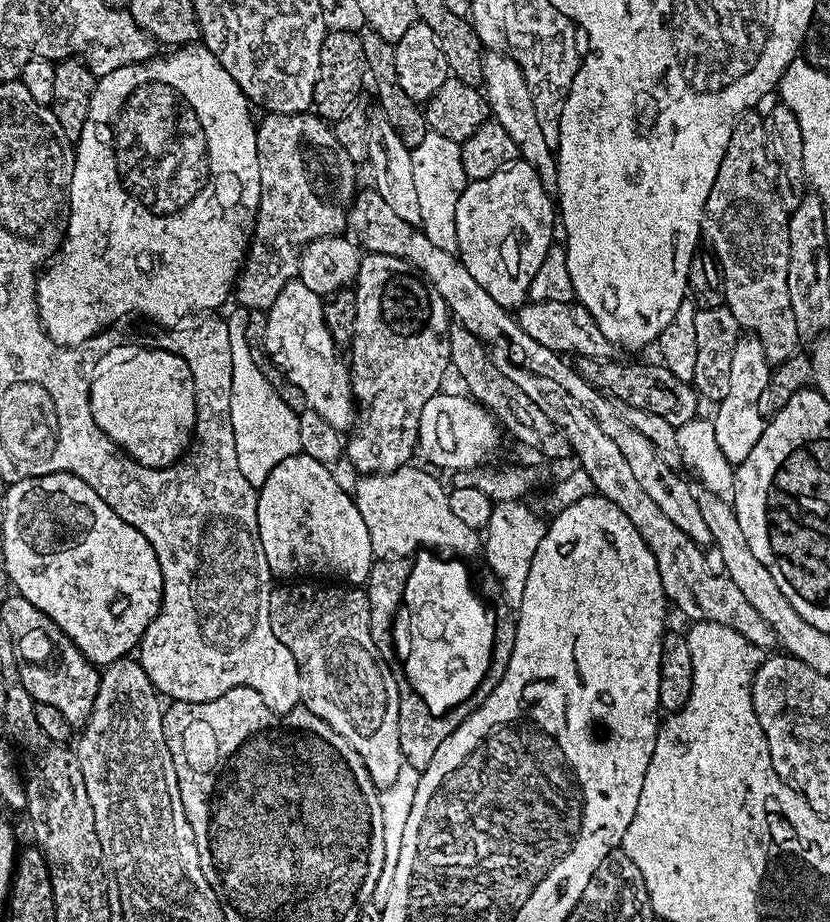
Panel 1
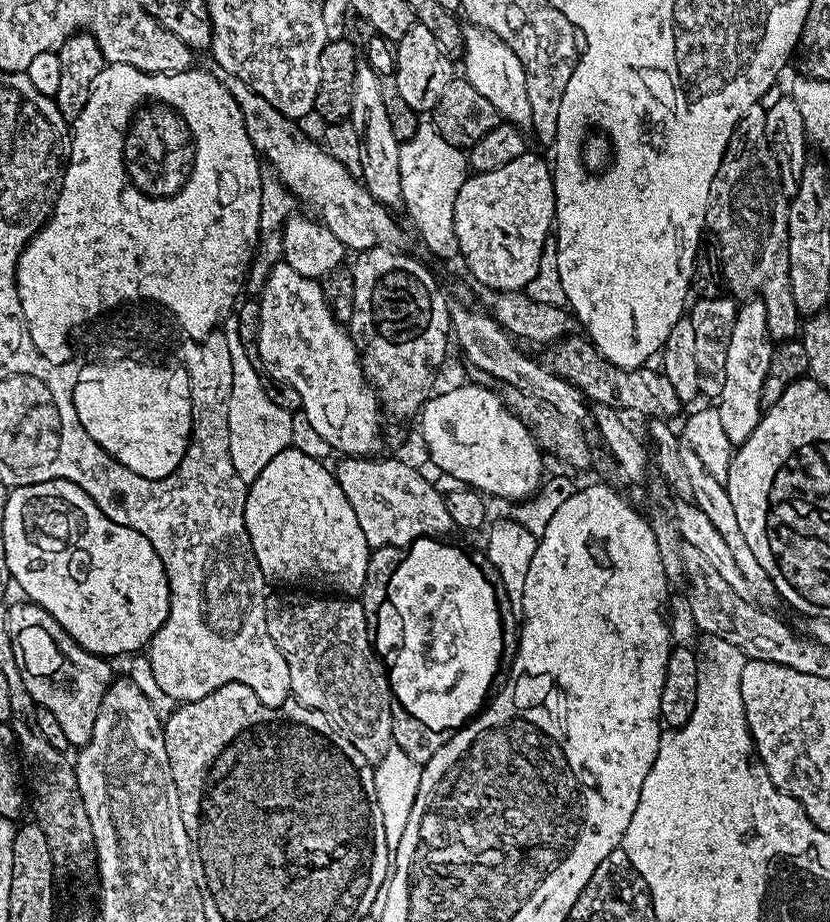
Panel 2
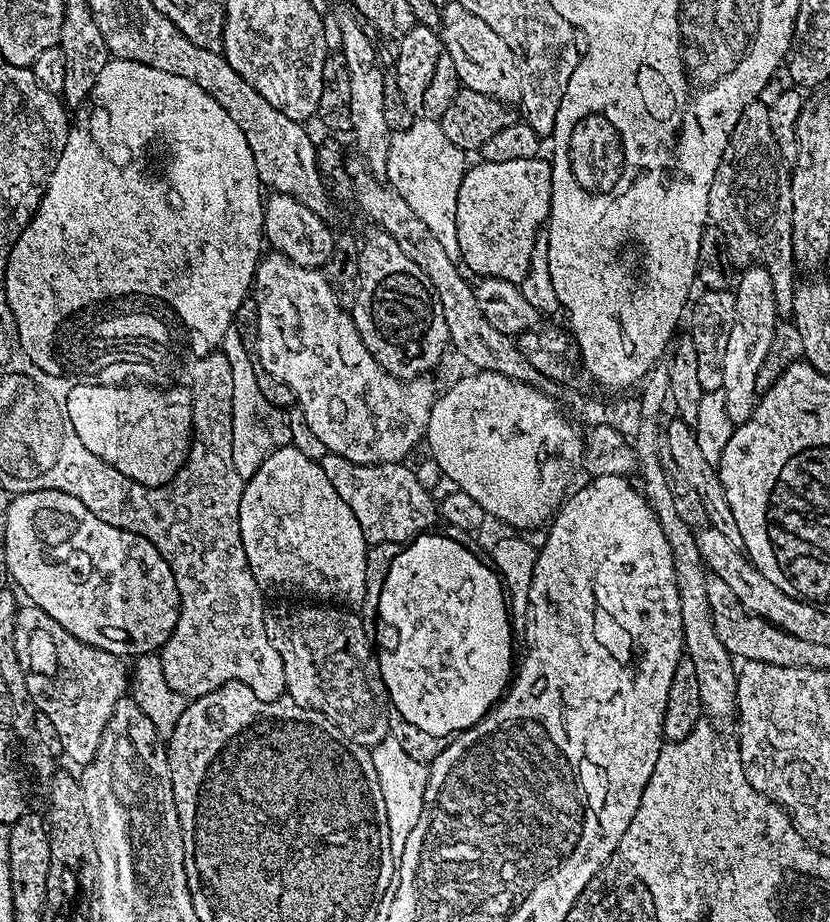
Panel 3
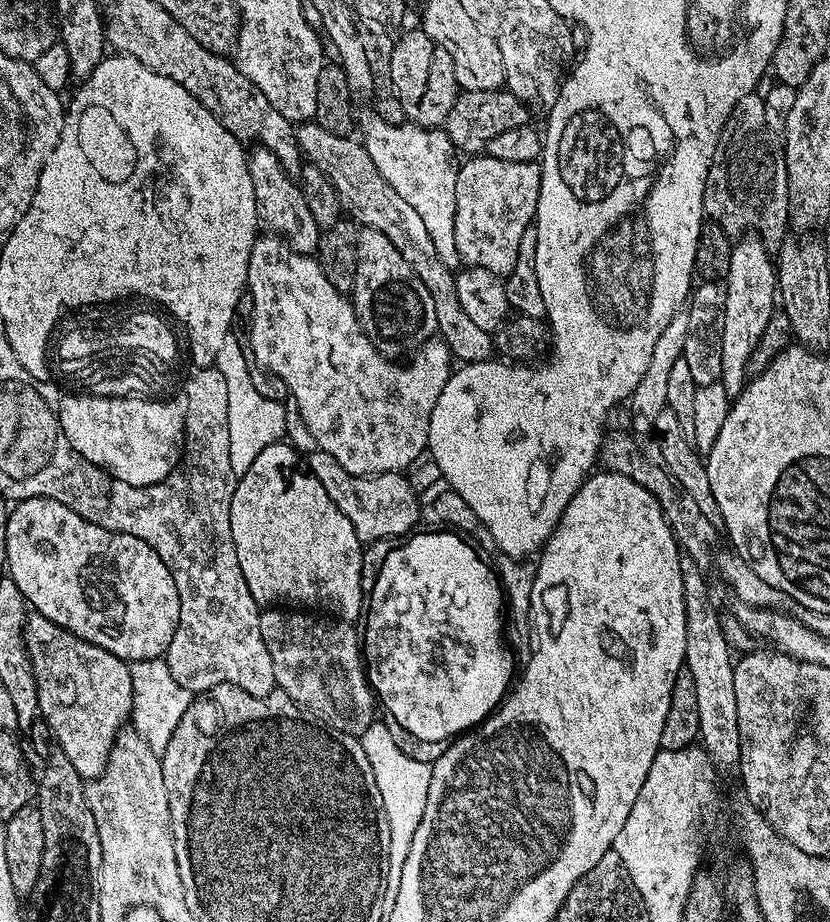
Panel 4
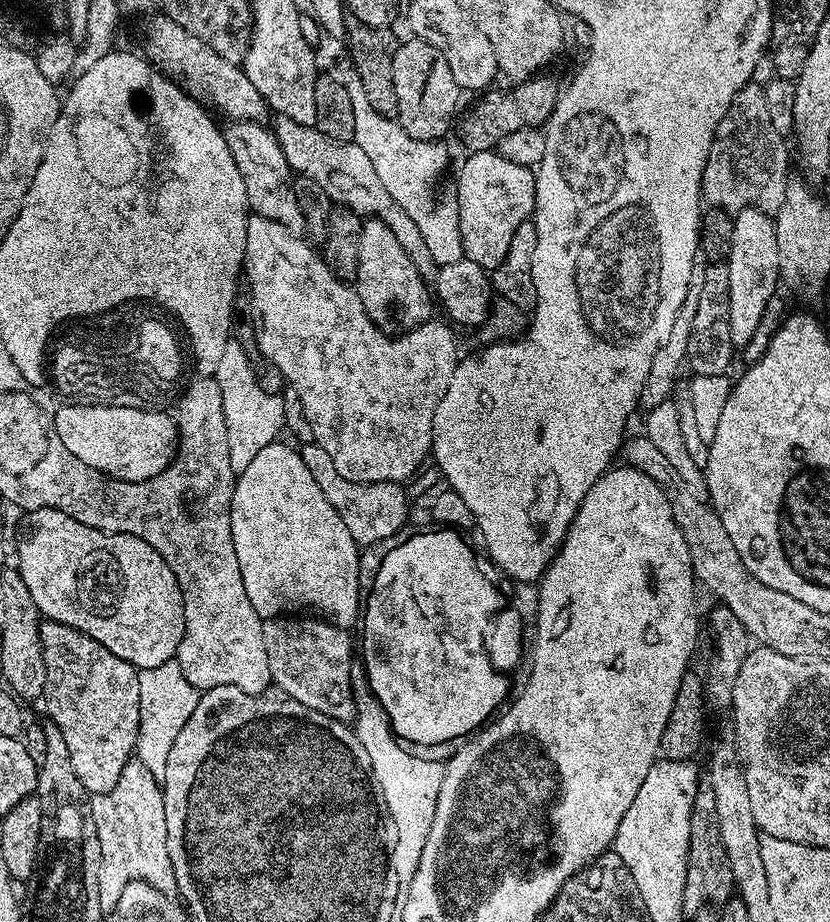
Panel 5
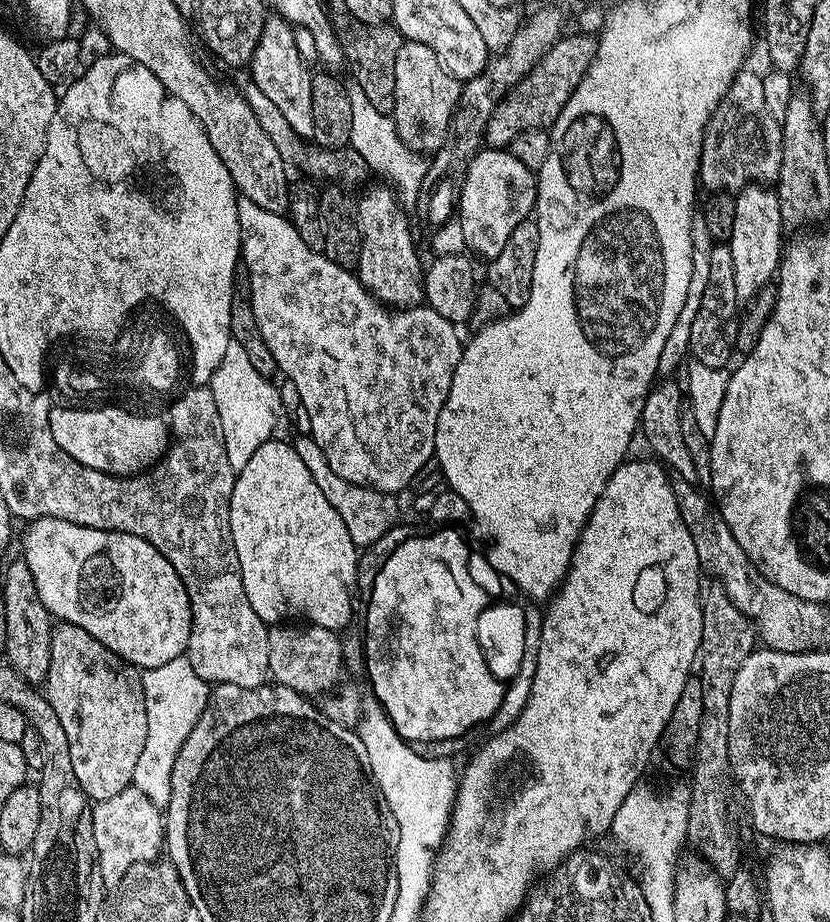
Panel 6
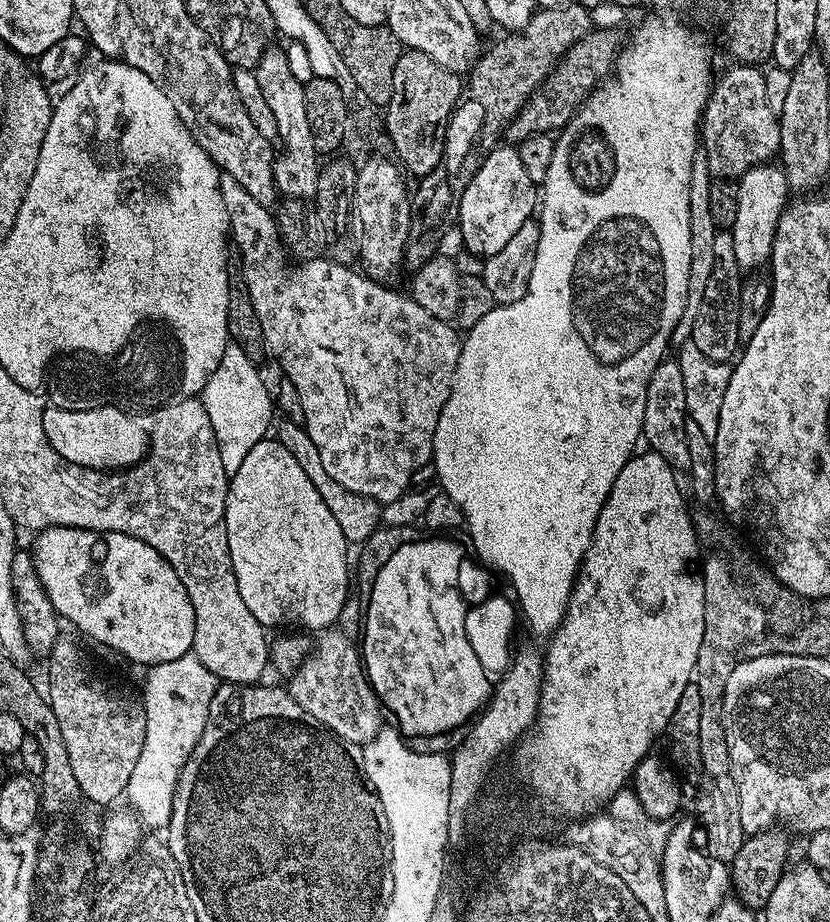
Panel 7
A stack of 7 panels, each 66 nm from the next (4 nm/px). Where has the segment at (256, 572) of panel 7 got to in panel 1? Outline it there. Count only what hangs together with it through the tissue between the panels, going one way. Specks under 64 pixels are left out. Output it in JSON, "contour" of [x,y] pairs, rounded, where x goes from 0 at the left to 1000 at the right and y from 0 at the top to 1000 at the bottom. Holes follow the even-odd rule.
{"contour":[[[358,492],[345,497],[340,501],[335,501],[335,505],[330,505],[330,510],[325,512],[325,518],[320,518],[320,523],[312,529],[308,535],[311,540],[311,584],[316,588],[316,601],[320,601],[320,610],[325,614],[329,626],[333,627],[381,627],[376,625],[401,625],[401,630],[413,631],[419,636],[434,636],[442,630],[445,623],[448,621],[448,613],[451,604],[448,593],[446,592],[446,575],[441,575],[441,566],[436,566],[436,557],[431,553],[425,535],[419,534],[400,517],[401,509],[388,502],[380,500],[365,492]]]}

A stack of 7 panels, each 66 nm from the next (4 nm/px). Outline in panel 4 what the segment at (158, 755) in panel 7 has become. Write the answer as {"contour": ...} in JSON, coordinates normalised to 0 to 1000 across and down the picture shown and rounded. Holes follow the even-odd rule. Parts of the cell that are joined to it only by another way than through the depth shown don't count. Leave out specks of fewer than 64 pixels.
{"contour":[[[201,715],[161,716],[154,720],[154,726],[159,745],[158,786],[187,816],[201,817],[210,792],[234,758],[234,752],[224,748],[224,744],[217,744],[210,731],[205,731]]]}

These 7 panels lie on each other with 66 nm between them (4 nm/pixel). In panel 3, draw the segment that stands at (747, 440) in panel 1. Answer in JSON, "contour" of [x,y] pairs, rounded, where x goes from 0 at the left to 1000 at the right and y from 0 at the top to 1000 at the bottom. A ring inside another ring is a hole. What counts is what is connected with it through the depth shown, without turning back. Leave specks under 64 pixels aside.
{"contour":[[[901,289],[895,292],[892,305],[884,308],[887,326],[884,328],[884,354],[880,354],[880,368],[875,371],[875,388],[870,388],[870,424],[875,427],[875,449],[880,449],[883,461],[899,458],[906,452],[906,447],[911,444],[913,433],[913,401],[928,384],[928,371],[933,367],[933,358],[937,350],[935,341],[935,324],[933,323],[933,310],[924,291],[919,289]]]}

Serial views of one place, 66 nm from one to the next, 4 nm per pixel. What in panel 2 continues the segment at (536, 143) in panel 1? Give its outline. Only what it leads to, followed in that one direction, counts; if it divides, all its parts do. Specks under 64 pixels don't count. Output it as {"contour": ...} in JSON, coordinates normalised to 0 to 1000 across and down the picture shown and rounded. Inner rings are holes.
{"contour":[[[564,28],[559,30],[558,65],[558,86],[564,87],[566,93],[576,98],[576,102],[583,103],[589,108],[590,115],[600,119],[604,131],[620,134],[628,141],[640,140],[641,125],[639,124],[639,102],[634,102],[634,76],[624,59],[619,59],[614,50],[606,48],[598,38],[584,30]]]}

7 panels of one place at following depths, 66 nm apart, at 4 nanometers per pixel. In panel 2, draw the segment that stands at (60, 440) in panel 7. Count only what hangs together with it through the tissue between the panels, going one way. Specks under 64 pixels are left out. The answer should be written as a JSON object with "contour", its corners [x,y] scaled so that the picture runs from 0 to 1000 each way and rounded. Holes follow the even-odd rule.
{"contour":[[[140,395],[139,398],[124,400],[113,398],[100,403],[105,412],[92,415],[87,421],[89,445],[94,449],[94,458],[131,490],[152,510],[166,514],[177,521],[194,521],[205,514],[219,501],[228,482],[231,480],[231,415],[227,402],[219,397],[164,398],[160,395]]]}

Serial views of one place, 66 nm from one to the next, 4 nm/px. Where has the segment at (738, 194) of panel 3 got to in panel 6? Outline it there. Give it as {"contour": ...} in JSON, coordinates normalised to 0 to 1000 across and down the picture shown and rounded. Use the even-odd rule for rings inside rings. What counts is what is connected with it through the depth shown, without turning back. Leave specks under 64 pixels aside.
{"contour":[[[901,77],[888,80],[848,140],[841,195],[858,210],[887,210],[902,202],[934,201],[940,194],[945,141],[941,131],[934,130],[928,119],[923,119],[918,99],[920,82]]]}

